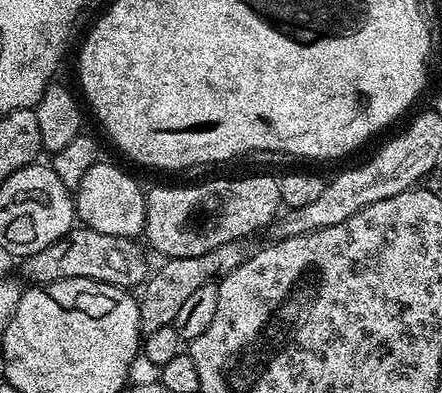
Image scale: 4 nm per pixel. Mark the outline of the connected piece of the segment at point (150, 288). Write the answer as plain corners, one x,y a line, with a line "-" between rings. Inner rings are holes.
236,240
227,242
215,250
207,250
207,254
199,254
195,258
169,258
150,271
143,287
140,289
141,296
137,300
137,309
139,310
139,326
141,335
145,337
160,330
162,326
173,324
175,314
179,314
183,307
183,301
189,297
194,290
199,290
199,286
220,281
222,276
231,274
243,262
249,259
251,248
248,248
245,240

